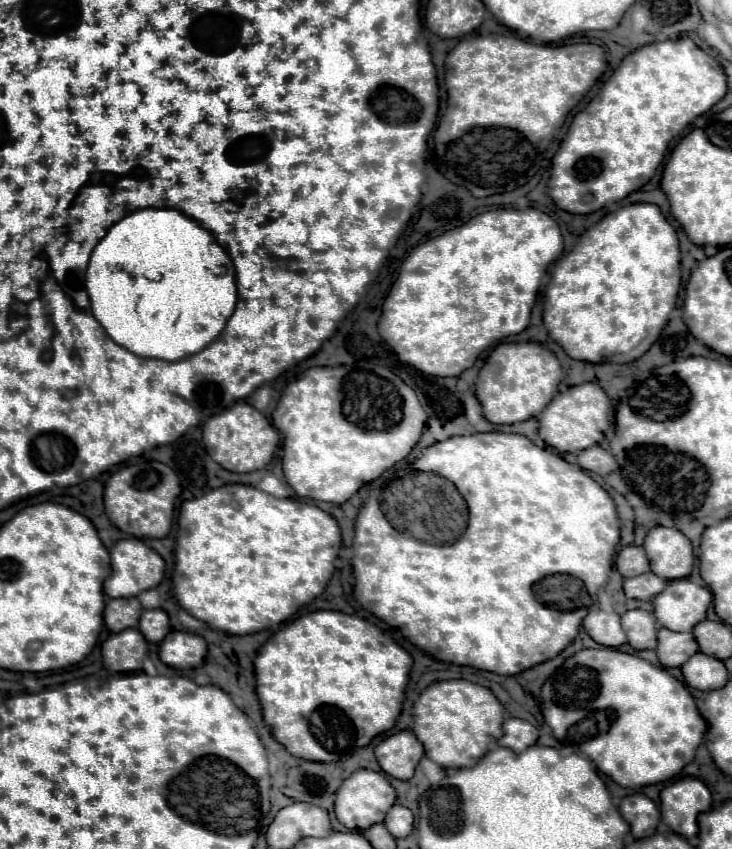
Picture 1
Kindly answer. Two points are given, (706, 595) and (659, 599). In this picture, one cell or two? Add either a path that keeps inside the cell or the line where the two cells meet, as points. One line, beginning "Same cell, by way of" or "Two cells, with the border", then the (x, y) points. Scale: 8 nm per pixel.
Same cell, by way of (686, 607)

